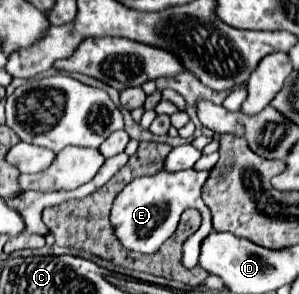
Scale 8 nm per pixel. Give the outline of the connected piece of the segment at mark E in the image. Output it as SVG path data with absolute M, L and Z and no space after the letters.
M192 168L180 170L180 172L160 170L152 176L136 178L128 186L124 186L124 190L114 200L112 214L110 214L110 224L112 224L114 234L120 240L120 244L126 250L154 254L162 246L162 242L174 234L180 214L186 208L196 208L202 214L202 226L182 246L182 266L194 268L198 262L198 254L200 254L200 242L204 236L208 236L212 232L210 210L200 196L200 190L202 190L202 184L206 182L206 178L208 178L208 172L196 172Z

